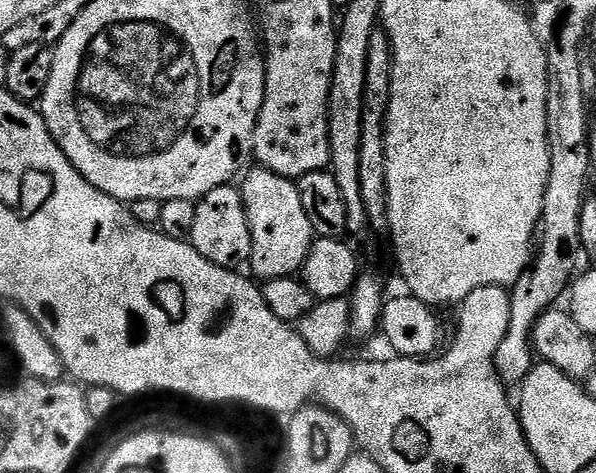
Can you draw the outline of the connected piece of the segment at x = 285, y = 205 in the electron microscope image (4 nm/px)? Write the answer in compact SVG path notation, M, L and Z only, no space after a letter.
M260 165L254 168L249 176L244 176L245 184L239 187L253 242L248 266L253 267L252 274L261 281L296 276L304 268L315 238L307 209L303 209L303 197L294 180L271 173Z

